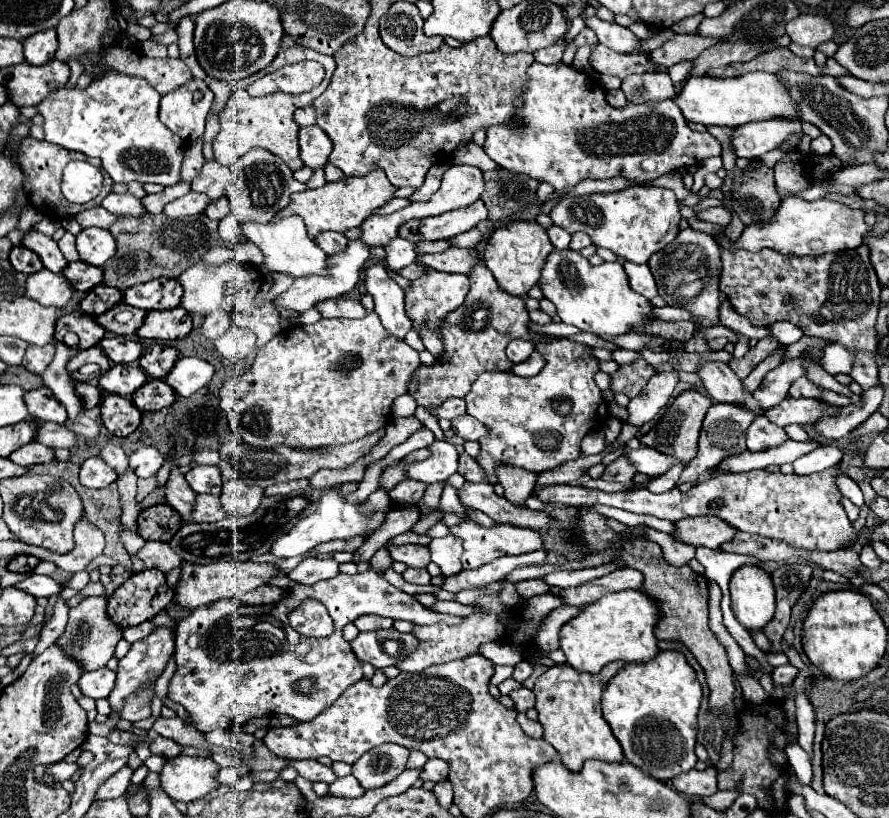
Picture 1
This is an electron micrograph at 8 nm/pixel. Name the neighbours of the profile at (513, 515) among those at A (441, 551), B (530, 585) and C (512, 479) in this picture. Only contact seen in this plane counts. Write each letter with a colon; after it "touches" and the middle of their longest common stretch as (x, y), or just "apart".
A: apart
B: apart
C: touches (512, 502)

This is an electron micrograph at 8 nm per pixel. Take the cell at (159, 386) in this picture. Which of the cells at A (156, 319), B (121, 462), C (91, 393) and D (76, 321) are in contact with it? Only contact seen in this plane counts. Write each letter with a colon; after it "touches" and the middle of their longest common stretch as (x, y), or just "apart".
A: apart
B: apart
C: apart
D: apart

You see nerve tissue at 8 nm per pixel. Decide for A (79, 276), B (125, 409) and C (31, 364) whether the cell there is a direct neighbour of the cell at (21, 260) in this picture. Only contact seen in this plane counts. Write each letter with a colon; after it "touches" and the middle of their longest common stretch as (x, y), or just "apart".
A: apart
B: apart
C: apart

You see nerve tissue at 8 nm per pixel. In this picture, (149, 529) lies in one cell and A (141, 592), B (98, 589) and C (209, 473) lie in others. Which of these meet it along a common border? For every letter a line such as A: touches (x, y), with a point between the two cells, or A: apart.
A: apart
B: apart
C: apart

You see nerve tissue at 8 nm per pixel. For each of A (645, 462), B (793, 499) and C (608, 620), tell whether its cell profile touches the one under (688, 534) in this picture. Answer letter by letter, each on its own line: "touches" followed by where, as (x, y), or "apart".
A: apart
B: touches (709, 514)
C: apart

